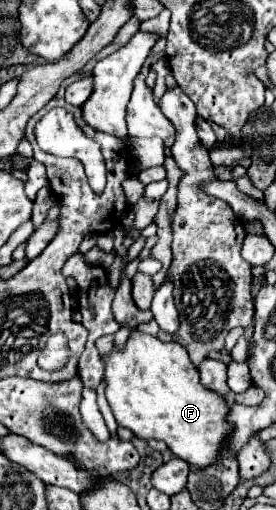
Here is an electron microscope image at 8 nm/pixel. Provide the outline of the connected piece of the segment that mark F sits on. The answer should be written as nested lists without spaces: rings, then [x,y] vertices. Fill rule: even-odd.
[[[133,331],[125,343],[123,349],[117,349],[113,345],[111,353],[101,357],[105,361],[105,397],[113,409],[113,415],[121,427],[127,427],[133,431],[137,439],[149,441],[159,439],[165,441],[167,447],[181,459],[185,459],[189,465],[207,467],[215,463],[221,445],[229,433],[229,423],[225,421],[225,415],[229,411],[225,399],[201,385],[199,369],[189,361],[187,351],[183,345],[175,341],[161,341],[153,335]]]

